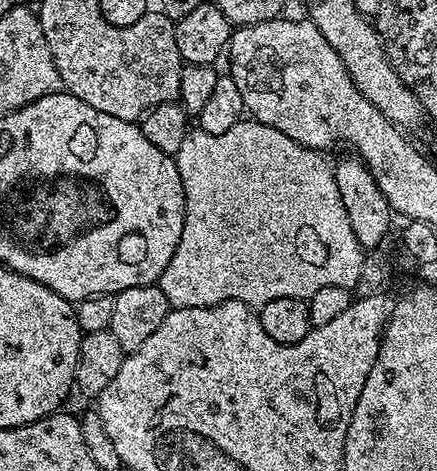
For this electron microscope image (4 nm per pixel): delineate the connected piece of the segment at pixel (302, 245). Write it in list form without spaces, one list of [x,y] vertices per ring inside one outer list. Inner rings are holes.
[[[252,118],[242,119],[240,124],[231,126],[223,134],[207,134],[200,130],[185,133],[177,155],[179,178],[183,182],[185,195],[185,221],[183,234],[179,238],[179,246],[175,246],[175,254],[171,254],[171,262],[167,262],[167,270],[163,270],[159,286],[173,308],[202,308],[215,306],[224,300],[238,300],[248,304],[254,310],[260,310],[267,302],[275,298],[295,298],[308,301],[315,290],[323,290],[323,286],[343,286],[353,290],[359,280],[360,267],[363,266],[366,253],[361,247],[359,238],[351,230],[351,222],[347,222],[347,210],[343,210],[343,202],[339,198],[339,186],[335,186],[333,168],[324,160],[322,153],[315,148],[308,148],[275,130],[266,124],[258,124]]]

